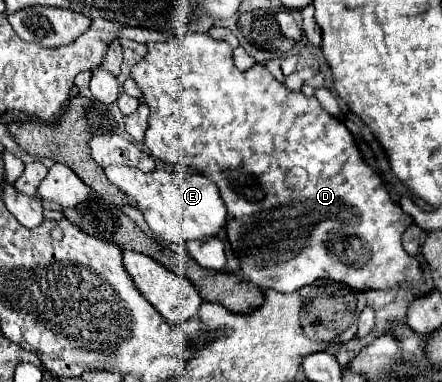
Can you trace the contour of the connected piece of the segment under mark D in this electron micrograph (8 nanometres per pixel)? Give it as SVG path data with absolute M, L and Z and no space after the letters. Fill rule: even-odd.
M185 34L183 38L169 38L165 42L151 42L147 44L147 54L139 64L131 68L131 78L137 82L137 86L143 92L143 102L149 106L149 126L145 132L143 144L149 148L153 158L159 158L169 164L181 164L181 166L193 166L199 170L203 176L209 176L221 192L221 198L227 206L227 238L229 244L241 264L241 272L247 282L255 284L257 288L263 290L277 290L283 294L297 292L307 284L313 284L315 280L339 280L355 290L403 290L411 286L419 286L423 282L423 264L417 256L409 256L401 244L403 232L407 230L409 224L413 224L413 218L401 210L397 202L391 200L381 176L367 166L367 162L361 156L361 150L347 130L343 122L333 118L329 112L323 110L323 106L317 102L315 96L305 96L303 92L289 90L285 84L273 78L273 74L263 66L255 64L253 68L241 72L233 64L233 48L227 42L213 40L209 34ZM277 212L277 226L259 226L263 220L271 220L271 214Z

